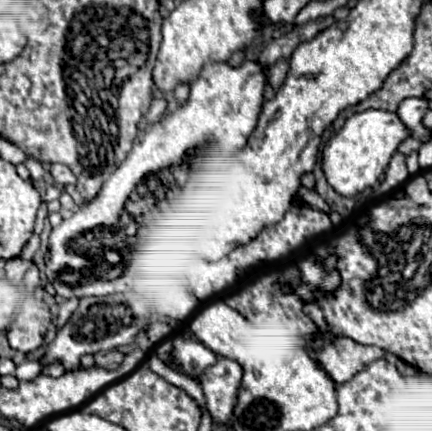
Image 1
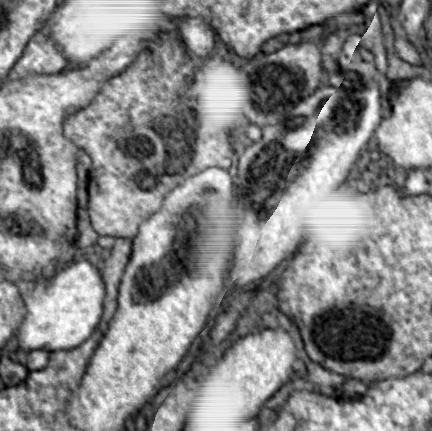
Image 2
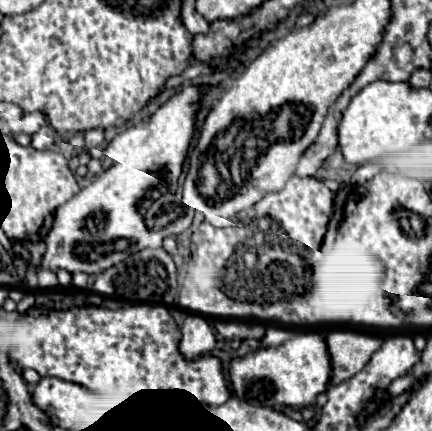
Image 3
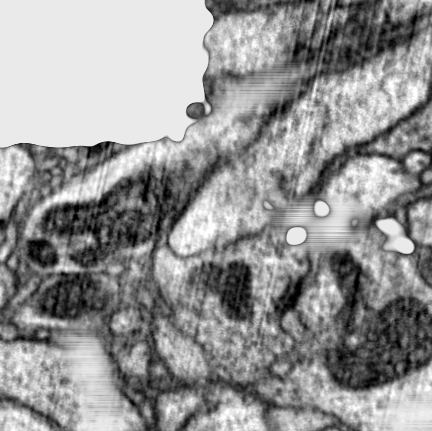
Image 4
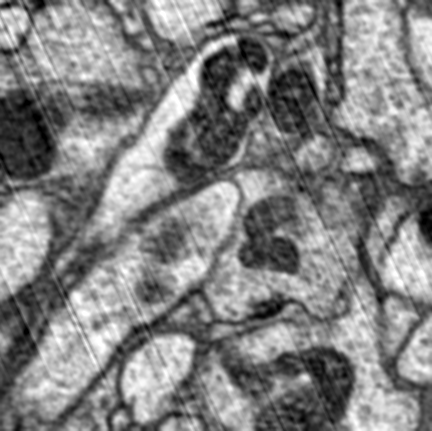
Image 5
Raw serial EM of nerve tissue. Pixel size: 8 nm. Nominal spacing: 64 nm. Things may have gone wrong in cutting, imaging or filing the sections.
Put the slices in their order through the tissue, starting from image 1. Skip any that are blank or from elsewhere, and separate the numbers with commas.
1, 4, 5, 2, 3

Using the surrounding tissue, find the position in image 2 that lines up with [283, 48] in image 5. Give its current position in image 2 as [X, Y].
[331, 78]

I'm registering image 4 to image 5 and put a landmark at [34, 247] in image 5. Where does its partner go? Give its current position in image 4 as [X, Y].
[255, 57]

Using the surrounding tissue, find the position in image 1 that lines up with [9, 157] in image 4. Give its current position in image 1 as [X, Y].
[14, 193]

